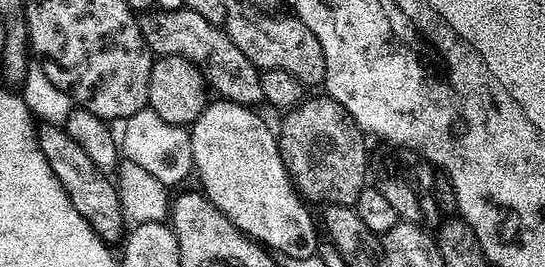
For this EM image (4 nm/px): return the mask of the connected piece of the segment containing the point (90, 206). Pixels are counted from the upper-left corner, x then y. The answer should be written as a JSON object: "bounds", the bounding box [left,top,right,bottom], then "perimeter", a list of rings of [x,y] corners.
{"bounds":[37,125,125,244],"perimeter":[[[40,125],[37,130],[39,136],[38,149],[43,151],[44,158],[49,160],[54,174],[65,188],[73,208],[93,228],[93,232],[106,244],[122,243],[125,238],[125,219],[119,190],[116,183],[77,144],[67,135],[62,125]]]}

